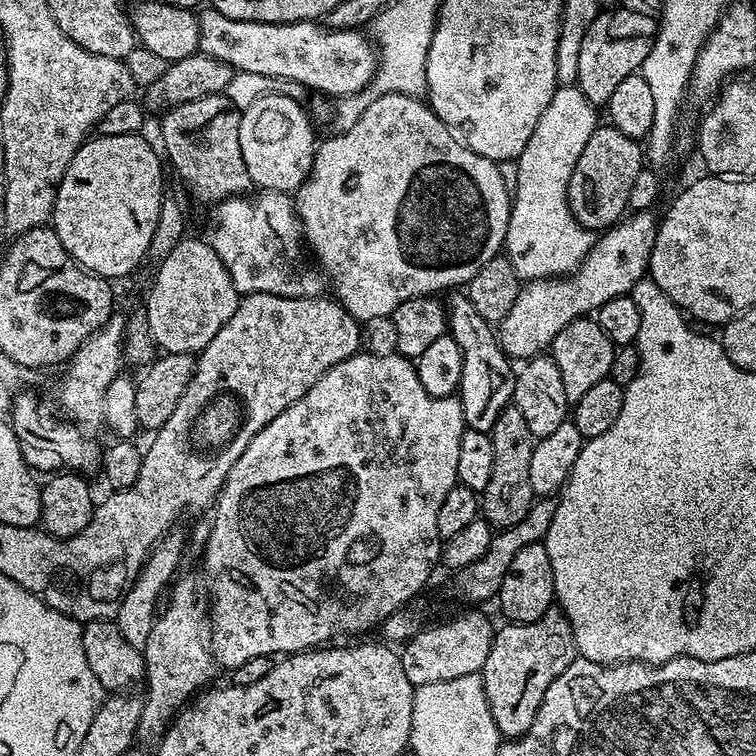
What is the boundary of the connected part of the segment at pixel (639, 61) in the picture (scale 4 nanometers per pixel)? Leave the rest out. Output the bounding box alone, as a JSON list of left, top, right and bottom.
[575,8,657,105]

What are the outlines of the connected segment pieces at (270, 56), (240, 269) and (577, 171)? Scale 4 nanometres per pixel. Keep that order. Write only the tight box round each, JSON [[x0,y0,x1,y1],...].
[[199,6,378,98],[206,190,326,296],[568,126,643,230]]

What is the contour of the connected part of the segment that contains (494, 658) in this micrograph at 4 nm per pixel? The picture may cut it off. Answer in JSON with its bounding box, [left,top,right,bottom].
[482,606,577,737]

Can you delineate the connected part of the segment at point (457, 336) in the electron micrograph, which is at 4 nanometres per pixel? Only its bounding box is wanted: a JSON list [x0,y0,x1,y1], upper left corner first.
[446,291,516,433]

